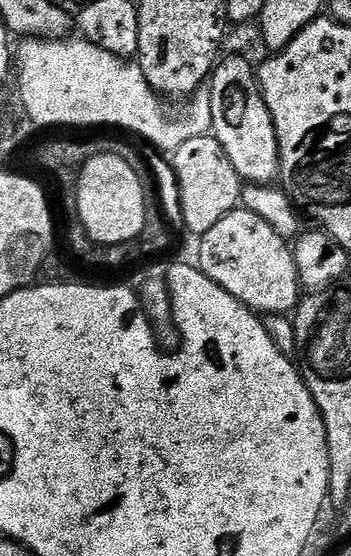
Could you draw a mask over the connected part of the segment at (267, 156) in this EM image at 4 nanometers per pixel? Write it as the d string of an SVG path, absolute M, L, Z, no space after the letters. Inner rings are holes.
M243 55L226 56L212 69L206 88L212 111L211 135L216 137L245 185L275 185L280 180L280 147L272 115L260 93L257 69L243 60Z

